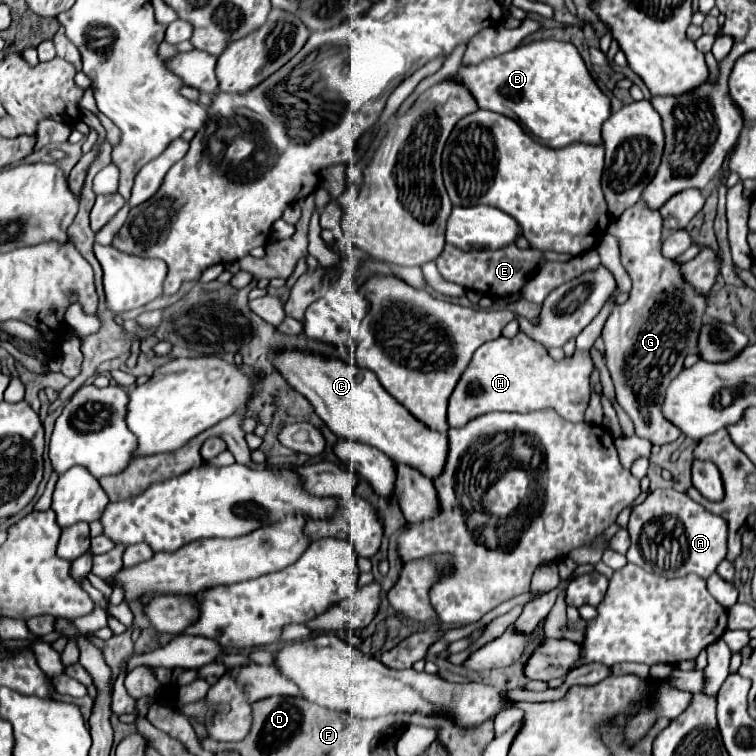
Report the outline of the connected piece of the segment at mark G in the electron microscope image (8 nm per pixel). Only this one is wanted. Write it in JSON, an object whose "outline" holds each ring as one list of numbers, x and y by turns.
{"outline":[[641,200,633,206,627,208,621,218,613,224,609,224,609,232,619,238,619,248,621,248,621,264,629,272,633,280,633,288,629,292,629,300,617,308,613,308,611,316,605,322,603,328,603,342,605,342,605,360,607,368,611,372,613,384,615,384,615,394,619,406,629,414,629,418,635,424,635,434,641,438,651,440,653,444,667,444,673,442,681,430,675,424,669,424,665,416,661,416,661,400,665,398,665,388,671,384,671,380,683,370,685,356,693,350,697,352,697,336,703,326,703,316,707,308,707,294,697,296,685,280,681,280,681,264,675,260,669,260,661,254,661,230,663,230,663,220,659,212,653,212,641,204]]}

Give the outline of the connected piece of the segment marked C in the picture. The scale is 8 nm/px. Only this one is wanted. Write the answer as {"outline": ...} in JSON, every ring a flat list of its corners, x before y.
{"outline":[[279,352,271,356,273,364,285,376,289,386,301,392,315,408,317,416,339,438,357,440,385,452,395,464,419,470,429,480,437,480,449,454,449,438,427,428,403,404,393,400,371,370,357,368,343,360,325,360,307,352]]}

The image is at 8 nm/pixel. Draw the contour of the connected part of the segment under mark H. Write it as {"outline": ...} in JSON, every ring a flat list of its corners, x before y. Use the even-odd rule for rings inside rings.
{"outline":[[519,332,513,338,499,336,485,342,473,356,471,364,457,382,447,410,449,428,461,428,469,420,501,410,501,412,537,412,553,408,563,420,583,422,585,408,589,404,589,374,593,370,593,360,589,352,575,352,573,358,561,362,553,360,547,350]]}

